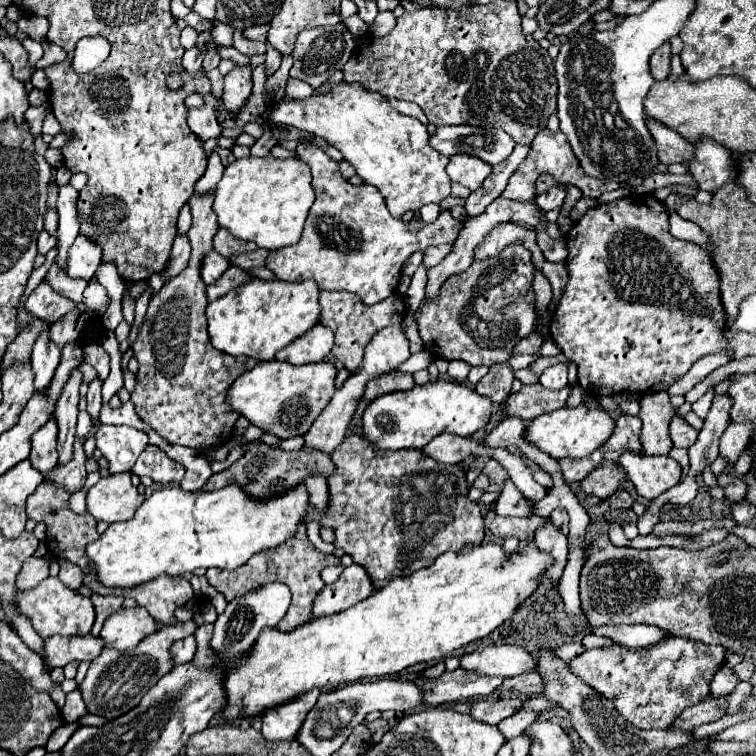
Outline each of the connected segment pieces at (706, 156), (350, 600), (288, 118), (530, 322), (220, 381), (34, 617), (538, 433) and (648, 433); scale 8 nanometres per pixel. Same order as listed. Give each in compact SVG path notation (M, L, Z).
M699 138L695 142L695 154L689 162L689 172L701 190L715 192L727 182L735 182L733 154L711 138Z
M347 566L335 584L327 584L315 598L313 616L339 614L373 594L371 580L361 566Z
M341 82L333 88L331 94L311 96L307 102L285 100L281 102L281 108L271 110L271 122L277 126L285 124L285 126L303 128L307 132L321 136L331 146L335 146L343 154L343 158L355 168L357 176L361 176L363 182L375 186L381 192L393 218L405 218L409 210L419 212L421 206L431 202L441 202L445 196L451 194L451 180L445 172L449 160L447 156L443 156L441 152L429 146L427 128L417 118L399 114L395 108L391 108L391 104L381 94L363 90L363 86L347 86L347 82Z
M519 242L509 244L505 250L501 250L499 256L487 260L475 258L465 272L447 278L439 298L423 304L417 310L417 326L425 342L425 350L435 358L463 360L469 366L491 366L495 362L509 360L515 344L533 332L537 320L535 294L531 288L533 274L535 274L535 266L531 262L531 252Z
M213 192L193 194L189 198L189 206L193 224L187 236L193 254L183 274L175 276L151 296L145 320L135 338L139 372L135 376L131 402L139 418L153 426L171 444L189 446L197 452L203 452L231 440L239 412L225 402L227 390L243 372L259 364L259 360L249 356L227 356L215 350L209 342L205 316L207 296L205 284L199 278L199 262L207 250L213 250L211 242L219 230L217 214L213 212Z
M45 578L41 584L37 584L31 590L23 590L15 596L17 614L23 614L31 620L33 628L41 638L49 638L53 634L61 636L85 636L91 632L91 626L95 622L95 610L91 604L91 598L81 596L79 592L67 588L59 578Z
M579 404L575 408L555 410L551 414L539 416L533 422L529 422L527 440L531 440L539 450L543 450L545 454L549 454L555 460L583 458L583 456L593 454L599 446L603 446L603 442L607 442L607 438L611 438L613 430L615 430L615 420L611 418L611 414L607 410L597 408L597 406Z
M651 392L642 397L638 416L642 421L640 440L643 454L665 456L673 448L669 422L675 414L677 410L671 406L667 392Z

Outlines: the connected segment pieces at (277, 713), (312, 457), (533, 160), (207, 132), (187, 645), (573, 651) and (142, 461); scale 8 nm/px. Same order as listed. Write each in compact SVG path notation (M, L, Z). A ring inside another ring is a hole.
M313 688L307 694L299 694L299 698L285 702L283 706L265 710L263 728L261 728L263 736L267 740L293 740L299 726L303 724L303 718L315 706L319 694L321 694L321 690Z
M259 444L259 446L253 446L249 450L245 450L245 454L233 462L227 470L219 472L219 474L213 474L209 478L209 482L203 486L203 490L217 490L233 480L237 480L239 484L243 484L243 490L247 490L247 494L251 494L253 498L259 498L259 500L265 500L265 498L273 498L273 496L279 496L281 492L301 484L305 480L305 476L309 472L315 472L315 474L323 474L325 478L329 478L333 472L335 472L335 466L329 458L327 452L321 452L321 450L297 450L297 452L285 452L277 446L269 446L269 444Z
M541 130L535 140L531 142L531 154L527 160L523 160L523 164L515 170L515 174L509 178L507 182L507 188L505 192L501 194L503 198L535 198L535 180L541 176L541 174L551 174L557 182L561 184L573 184L577 186L585 198L599 198L603 192L609 192L609 190L617 190L619 184L617 182L611 182L611 180L597 180L597 178L591 178L583 172L577 156L573 154L569 142L567 142L567 136L563 132L551 132L551 130Z
M211 106L189 108L187 122L189 122L189 128L197 134L197 138L201 142L221 136L221 126L217 126L217 112Z
M191 636L191 638L183 638L183 640L175 642L175 646L171 648L171 654L175 654L175 664L191 662L193 656L195 656L195 650L197 650L195 636Z
M571 642L571 644L563 644L563 646L559 646L559 648L555 650L555 656L557 656L559 660L563 660L565 664L569 664L569 662L571 662L575 656L579 656L583 650L585 650L583 644Z
M149 444L147 450L143 450L143 454L137 458L131 472L137 476L149 476L157 484L179 484L185 468L169 460L163 450Z

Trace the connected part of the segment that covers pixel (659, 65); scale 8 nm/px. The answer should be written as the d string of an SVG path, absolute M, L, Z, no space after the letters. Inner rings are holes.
M663 44L651 56L651 64L649 64L651 76L655 80L665 80L669 76L669 70L671 70L669 62L671 62L671 48L669 48L669 44Z

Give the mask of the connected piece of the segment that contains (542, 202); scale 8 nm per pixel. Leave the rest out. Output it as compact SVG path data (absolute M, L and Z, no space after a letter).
M561 186L559 190L549 190L547 194L539 194L535 200L543 212L549 212L549 210L559 210L563 198L565 198L565 186Z

